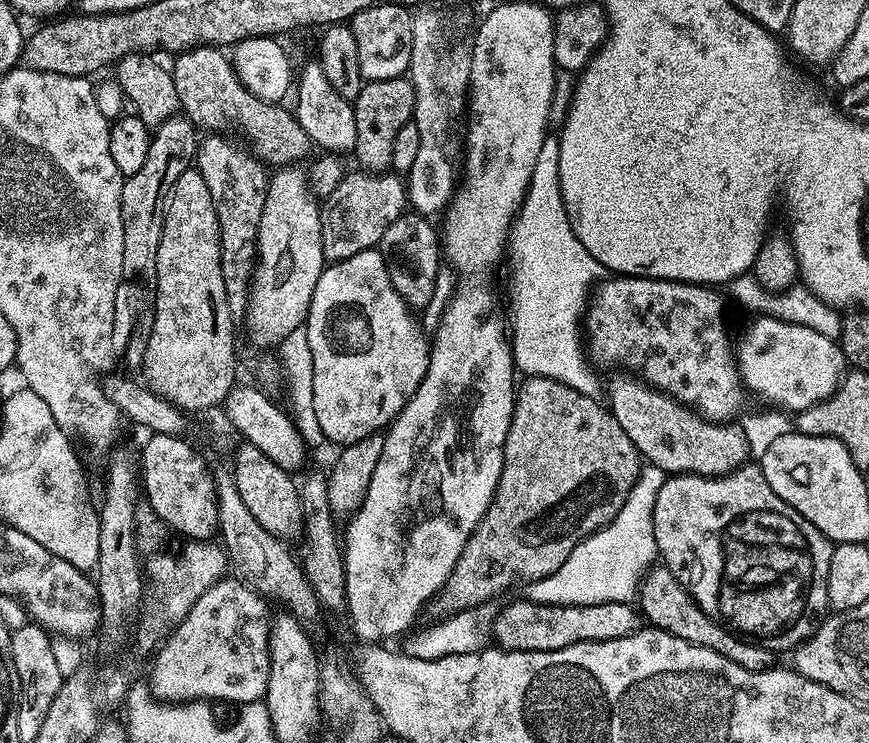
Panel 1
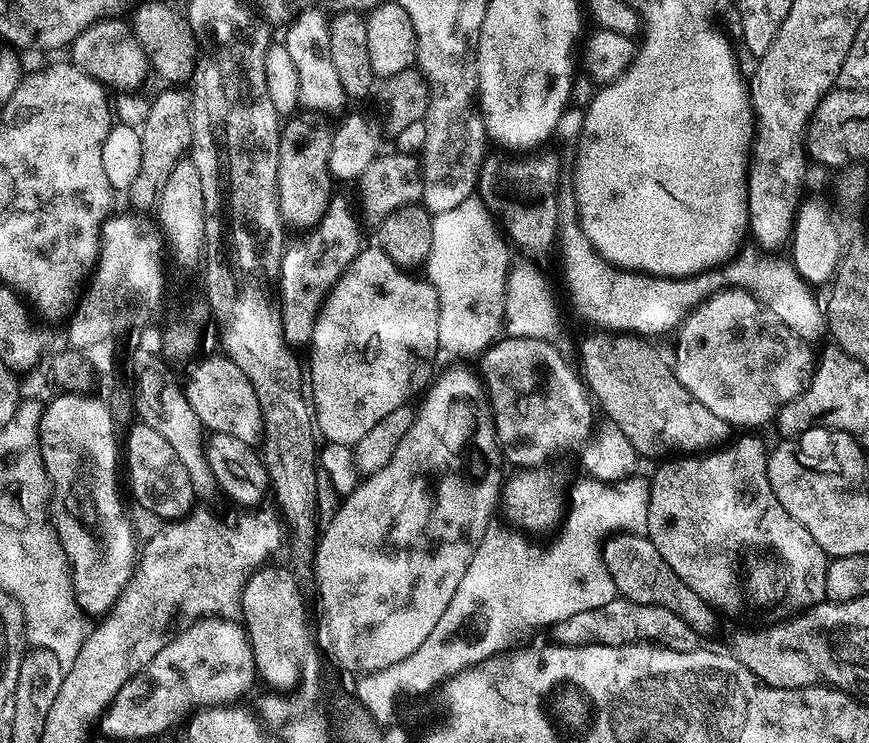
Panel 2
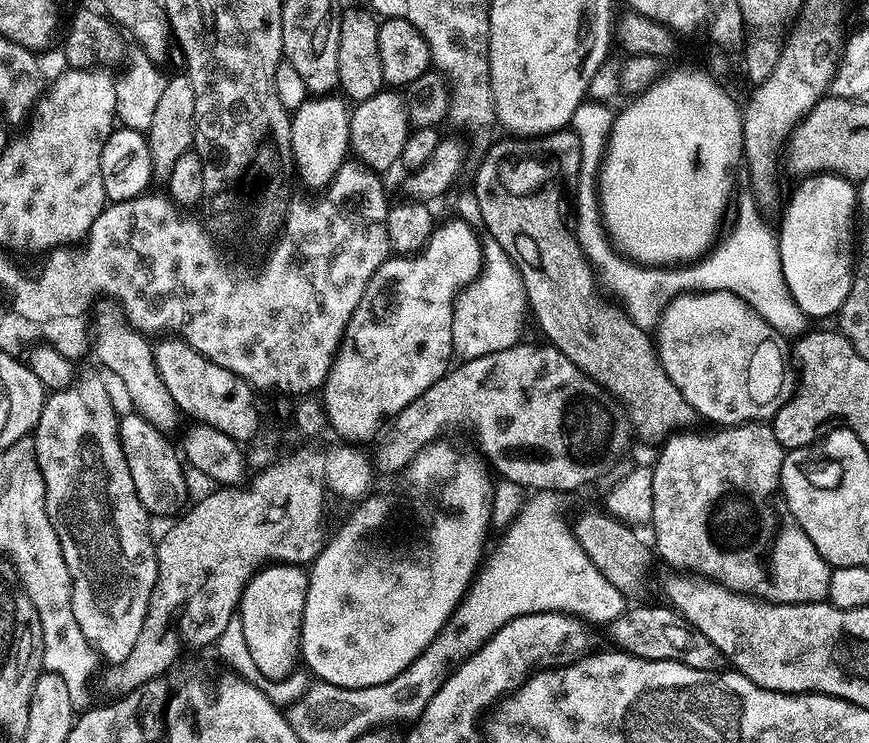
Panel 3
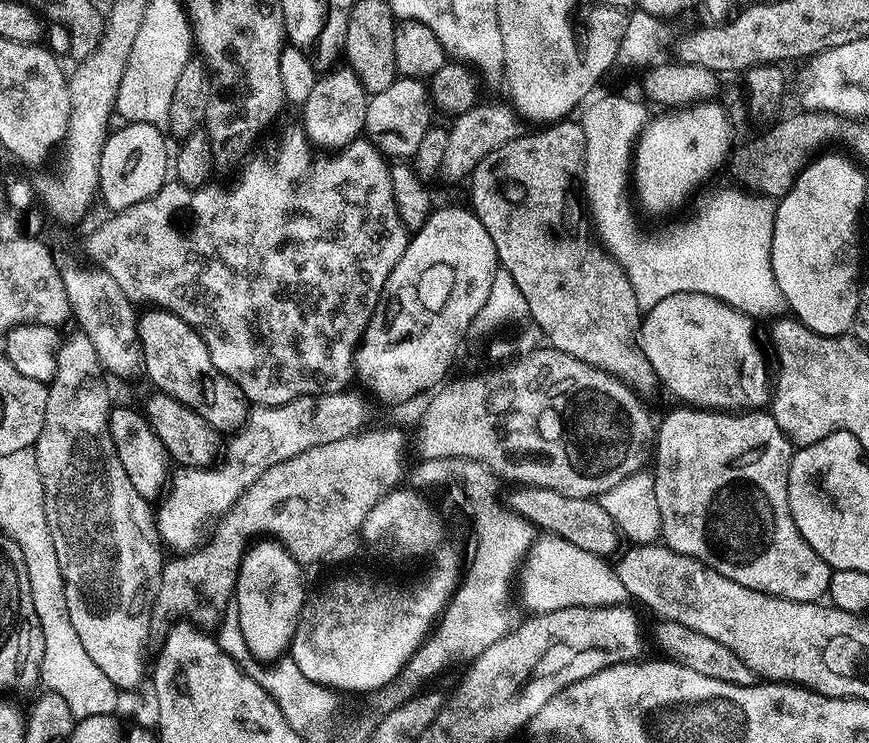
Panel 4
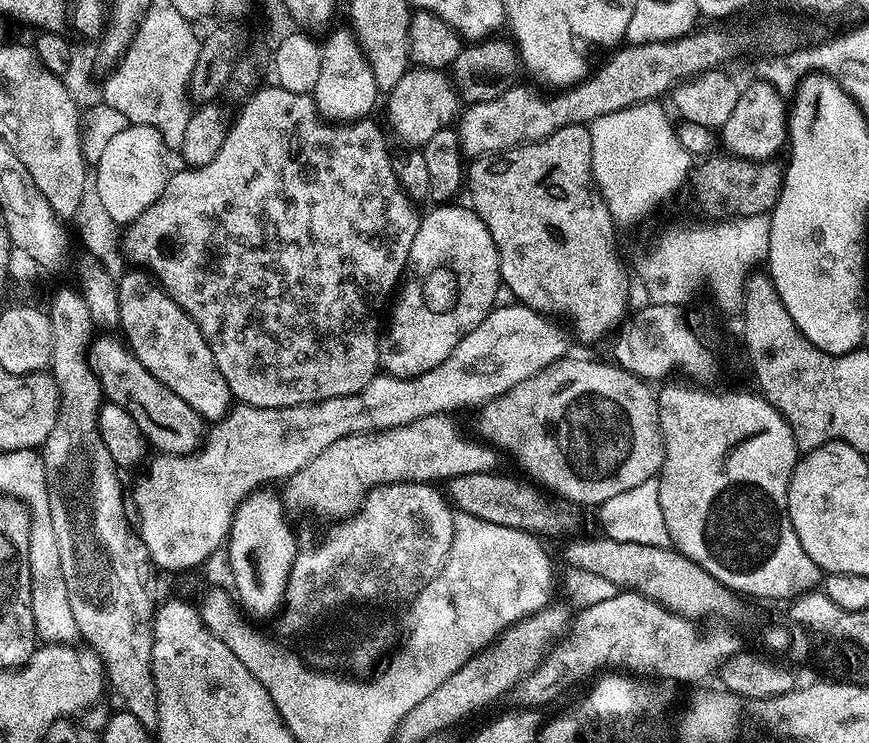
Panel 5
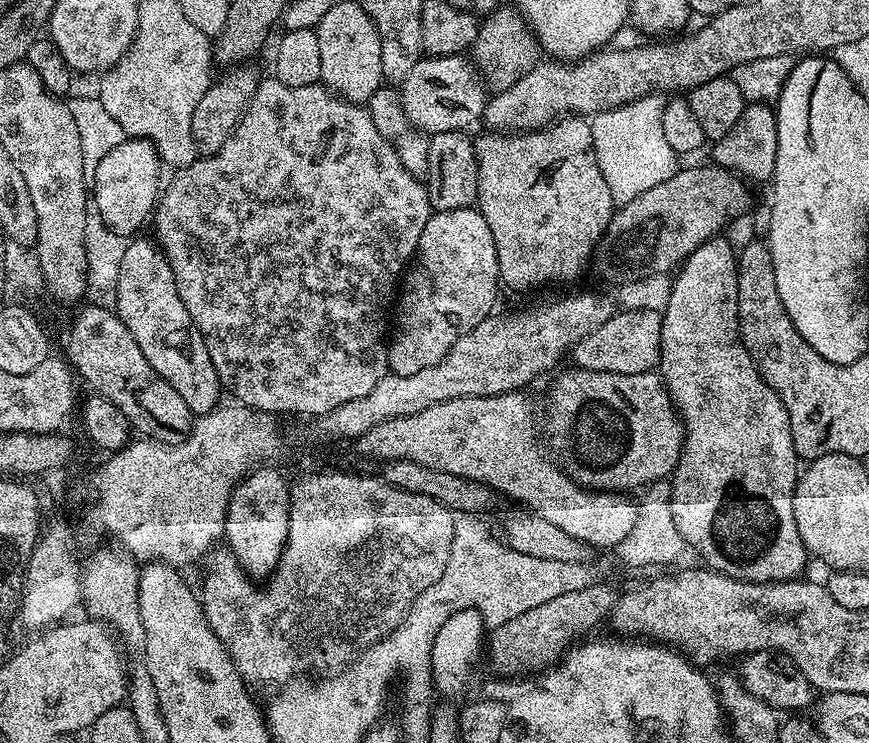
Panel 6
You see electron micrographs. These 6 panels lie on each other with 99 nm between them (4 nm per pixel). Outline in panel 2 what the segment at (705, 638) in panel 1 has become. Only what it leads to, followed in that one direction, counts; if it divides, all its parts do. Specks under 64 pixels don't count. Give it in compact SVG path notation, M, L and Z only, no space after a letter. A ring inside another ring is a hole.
M613 535L604 542L602 551L604 553L604 564L608 567L610 578L614 582L617 593L623 599L646 606L663 606L666 610L674 610L674 614L678 614L678 618L682 618L682 622L686 622L686 626L690 626L690 630L694 630L702 638L708 638L708 636L715 634L716 620L718 621L716 609L711 608L702 598L698 598L698 594L694 594L694 590L690 590L690 586L686 586L686 582L682 582L678 578L678 574L674 574L674 570L670 570L666 558L662 558L662 554L658 554L654 542L648 539L647 535Z

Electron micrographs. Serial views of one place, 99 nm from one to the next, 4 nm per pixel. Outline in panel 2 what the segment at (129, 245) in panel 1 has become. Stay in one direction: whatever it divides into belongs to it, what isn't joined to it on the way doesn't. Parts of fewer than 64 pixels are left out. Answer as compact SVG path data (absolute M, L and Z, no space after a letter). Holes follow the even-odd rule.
M184 90L168 91L172 92L157 94L156 101L148 108L148 113L147 108L143 113L144 125L139 125L138 128L142 138L142 167L138 169L138 178L134 178L134 186L128 188L126 199L140 212L151 213L155 209L174 166L178 166L178 162L185 159L192 146L192 106L189 93Z

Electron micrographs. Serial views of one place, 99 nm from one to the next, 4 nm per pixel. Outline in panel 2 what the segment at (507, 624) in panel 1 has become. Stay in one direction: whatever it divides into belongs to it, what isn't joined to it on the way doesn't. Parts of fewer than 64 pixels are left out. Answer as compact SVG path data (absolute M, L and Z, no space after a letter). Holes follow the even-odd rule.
M623 598L606 602L606 606L598 606L598 610L582 610L582 614L570 614L570 618L562 618L557 624L551 625L551 632L553 638L556 639L553 641L565 648L577 648L583 644L626 646L627 644L646 643L670 650L678 650L679 652L694 652L702 644L702 637L694 630L690 630L690 626L686 626L686 622L682 622L682 618L678 618L678 614L674 614L674 610L666 610L663 606L646 606Z

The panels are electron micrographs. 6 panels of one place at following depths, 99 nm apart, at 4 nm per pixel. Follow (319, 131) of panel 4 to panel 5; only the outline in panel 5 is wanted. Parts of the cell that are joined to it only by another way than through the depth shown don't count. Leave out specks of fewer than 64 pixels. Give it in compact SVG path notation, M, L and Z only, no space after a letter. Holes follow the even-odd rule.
M347 27L331 32L322 40L322 66L318 70L318 82L314 82L314 90L310 94L316 111L328 122L351 122L371 117L378 93L374 74L370 74L370 66L356 42L356 35Z

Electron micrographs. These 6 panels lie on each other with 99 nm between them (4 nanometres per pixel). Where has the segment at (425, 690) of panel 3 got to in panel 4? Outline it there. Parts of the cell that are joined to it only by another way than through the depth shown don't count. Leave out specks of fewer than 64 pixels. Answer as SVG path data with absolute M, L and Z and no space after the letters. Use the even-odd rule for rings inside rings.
M544 534L541 537L541 540L540 537L533 539L518 572L520 600L528 607L529 613L566 610L574 606L614 608L625 603L622 582L605 557L592 556L560 536Z

